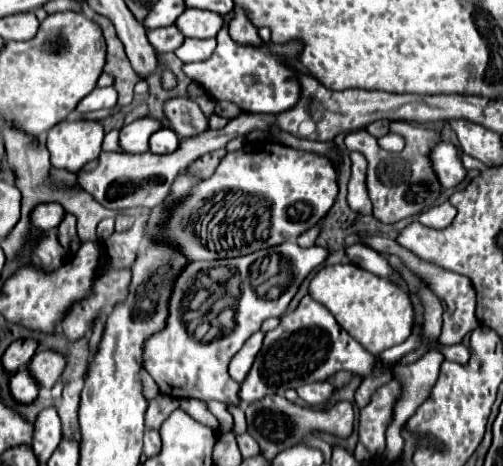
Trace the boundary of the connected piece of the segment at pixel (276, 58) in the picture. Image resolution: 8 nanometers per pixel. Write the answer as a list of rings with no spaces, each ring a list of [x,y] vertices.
[[[223,26],[217,34],[217,48],[213,56],[203,62],[185,64],[183,72],[199,86],[203,86],[205,92],[215,100],[235,102],[245,112],[281,114],[291,110],[301,96],[301,84],[291,64],[291,56],[297,56],[301,48],[303,42],[299,40],[291,40],[287,44],[269,42],[261,46],[243,46],[233,42],[227,26]]]

